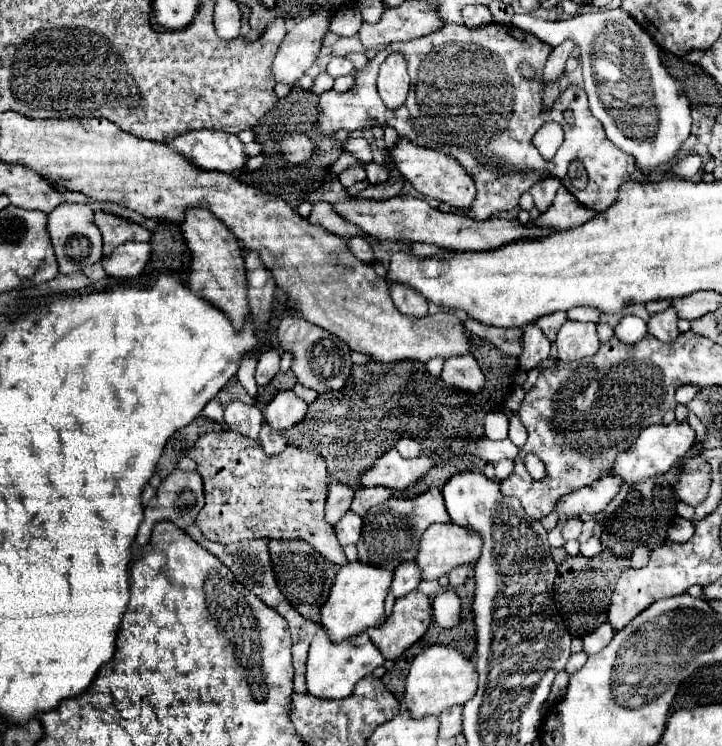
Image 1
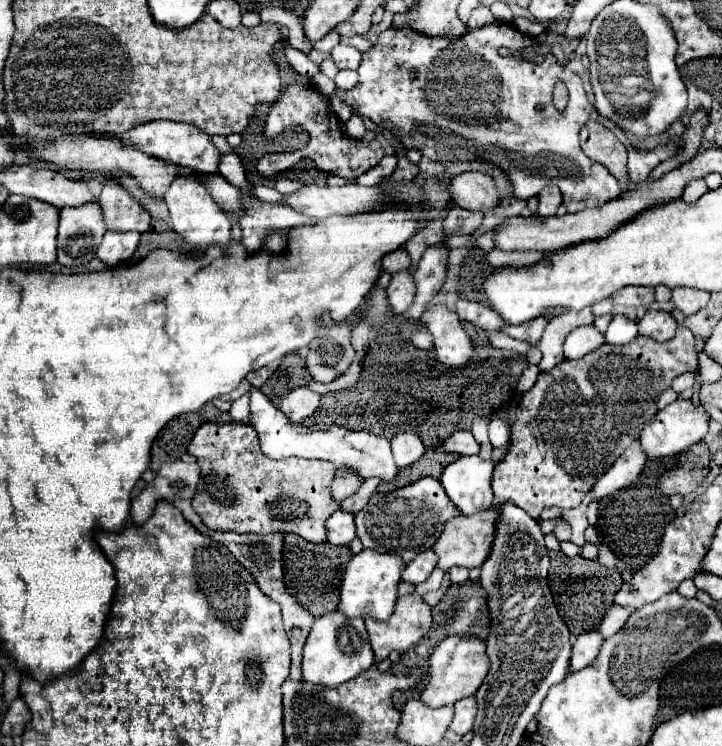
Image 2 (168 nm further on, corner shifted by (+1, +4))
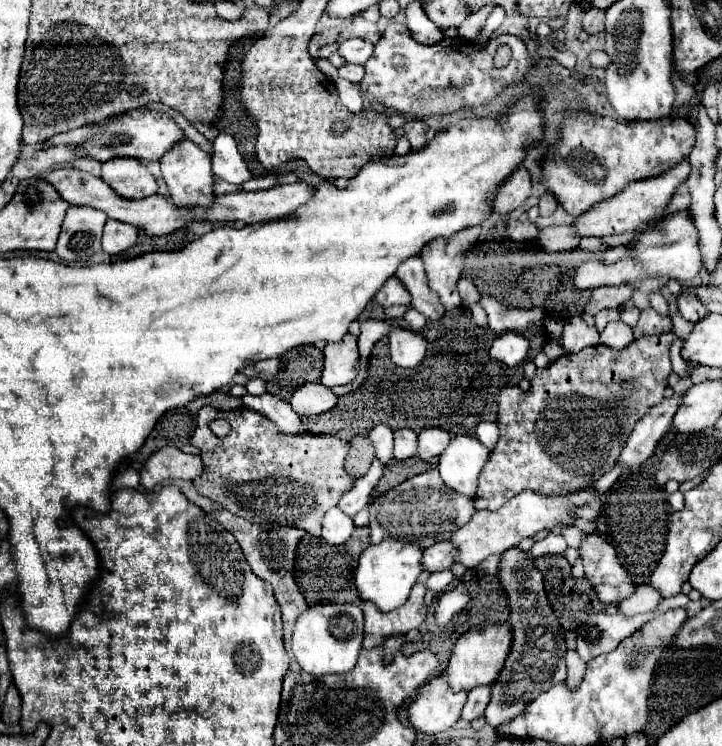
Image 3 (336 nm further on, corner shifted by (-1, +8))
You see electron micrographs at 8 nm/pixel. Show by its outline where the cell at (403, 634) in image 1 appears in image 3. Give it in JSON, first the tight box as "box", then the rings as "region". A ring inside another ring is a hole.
{"box":[362,582,426,648],"region":[[[418,582],[412,588],[408,602],[390,612],[376,610],[376,606],[372,606],[372,602],[362,602],[364,620],[366,620],[362,646],[376,648],[376,646],[382,646],[386,642],[386,638],[390,638],[390,636],[404,634],[404,632],[410,632],[412,628],[418,628],[426,618],[424,594],[426,594],[426,586],[422,582]]]}

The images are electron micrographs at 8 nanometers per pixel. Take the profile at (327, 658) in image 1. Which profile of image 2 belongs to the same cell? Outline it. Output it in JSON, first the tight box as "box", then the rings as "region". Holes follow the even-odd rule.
{"box":[302,610,374,688],"region":[[[336,610],[314,622],[302,654],[302,674],[306,682],[336,688],[366,672],[370,666],[374,666],[374,652],[362,618],[346,618]]]}

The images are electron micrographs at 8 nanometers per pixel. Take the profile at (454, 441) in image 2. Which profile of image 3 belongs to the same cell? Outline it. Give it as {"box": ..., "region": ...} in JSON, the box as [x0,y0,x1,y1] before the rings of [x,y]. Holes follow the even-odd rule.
{"box":[416,428,450,462],"region":[[[430,428],[430,430],[422,430],[418,434],[418,452],[416,456],[422,458],[424,462],[436,458],[442,454],[442,450],[448,448],[450,442],[450,434],[446,430],[438,430],[438,428]]]}

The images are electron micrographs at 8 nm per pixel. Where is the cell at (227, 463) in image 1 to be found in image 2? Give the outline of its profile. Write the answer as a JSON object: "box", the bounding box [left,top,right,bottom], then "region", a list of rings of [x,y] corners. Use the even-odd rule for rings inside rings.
{"box":[188,424,340,544],"region":[[[204,424],[194,434],[188,454],[198,458],[198,466],[202,468],[202,476],[198,482],[196,496],[192,500],[192,508],[198,512],[202,522],[210,530],[222,532],[292,532],[302,536],[308,542],[324,544],[326,542],[326,520],[340,506],[330,498],[330,482],[334,478],[336,468],[326,460],[306,460],[306,458],[284,458],[270,460],[260,452],[256,430],[250,424]]]}

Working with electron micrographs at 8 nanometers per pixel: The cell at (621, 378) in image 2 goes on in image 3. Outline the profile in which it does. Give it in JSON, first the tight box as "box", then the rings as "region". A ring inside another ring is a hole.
{"box":[474,332,676,512],"region":[[[668,332],[662,336],[638,338],[622,350],[590,346],[578,354],[562,354],[548,368],[536,370],[528,392],[522,392],[518,386],[502,388],[496,420],[500,438],[478,476],[474,508],[494,512],[526,488],[546,496],[570,494],[572,490],[588,488],[602,474],[606,474],[618,462],[624,442],[628,440],[628,434],[634,430],[636,422],[648,412],[648,408],[662,400],[662,390],[672,372],[668,352],[674,338],[676,336]]]}

